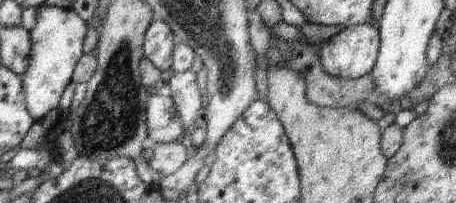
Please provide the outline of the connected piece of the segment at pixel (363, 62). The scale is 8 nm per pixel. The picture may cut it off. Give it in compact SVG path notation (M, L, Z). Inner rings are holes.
M354 25L331 36L325 43L314 46L318 50L323 69L333 77L357 79L371 74L379 55L380 33L376 25Z

